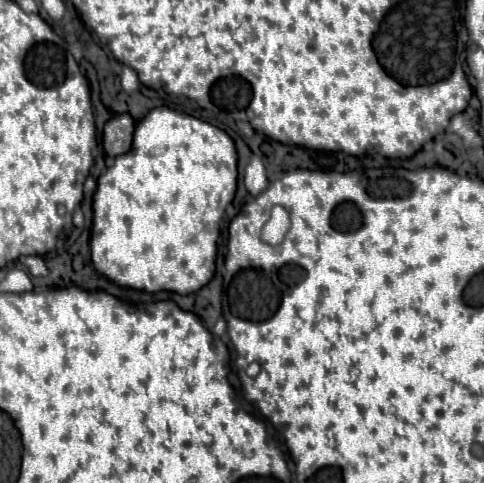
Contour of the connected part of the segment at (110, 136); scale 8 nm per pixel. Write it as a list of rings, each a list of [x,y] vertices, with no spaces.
[[[118,114],[112,116],[104,124],[104,136],[102,136],[102,146],[108,156],[120,156],[132,148],[132,136],[134,136],[134,120],[130,114]]]

